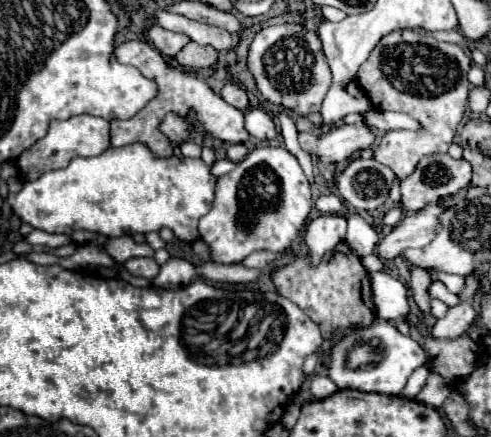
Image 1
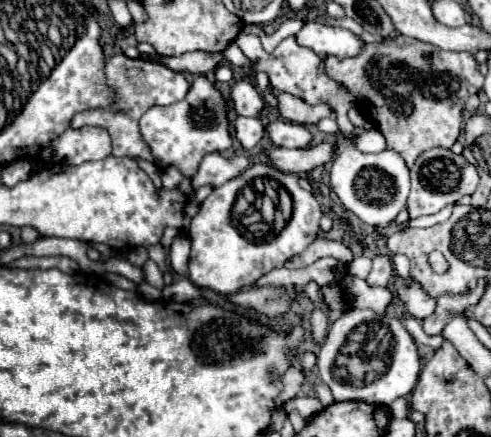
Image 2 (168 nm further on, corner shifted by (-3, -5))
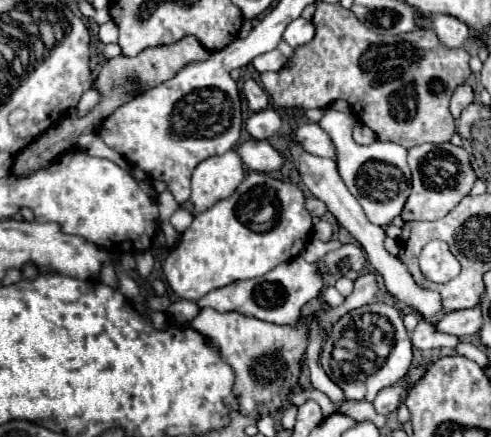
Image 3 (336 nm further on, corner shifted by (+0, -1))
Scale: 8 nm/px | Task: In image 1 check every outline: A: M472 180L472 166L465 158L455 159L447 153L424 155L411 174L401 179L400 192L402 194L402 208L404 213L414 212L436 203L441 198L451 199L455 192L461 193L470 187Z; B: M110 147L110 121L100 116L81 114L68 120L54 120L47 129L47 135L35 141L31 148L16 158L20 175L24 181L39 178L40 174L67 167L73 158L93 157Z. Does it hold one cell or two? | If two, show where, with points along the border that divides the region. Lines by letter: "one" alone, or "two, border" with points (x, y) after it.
A: one
B: one

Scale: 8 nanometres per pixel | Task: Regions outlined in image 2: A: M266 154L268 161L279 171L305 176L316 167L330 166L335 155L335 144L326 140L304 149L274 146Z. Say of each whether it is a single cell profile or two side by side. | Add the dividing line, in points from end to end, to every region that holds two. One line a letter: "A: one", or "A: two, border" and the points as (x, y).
A: one

